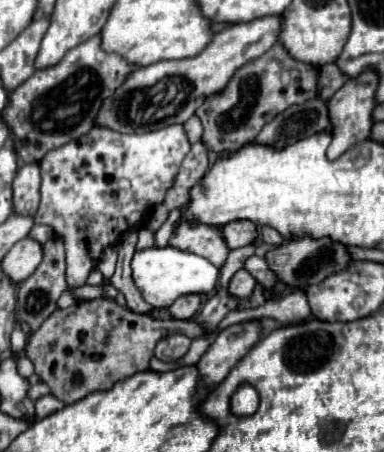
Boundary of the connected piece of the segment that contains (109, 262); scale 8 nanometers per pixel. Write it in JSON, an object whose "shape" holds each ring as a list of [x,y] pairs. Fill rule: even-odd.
{"shape":[[[112,247],[112,249],[106,249],[106,251],[102,253],[98,269],[102,271],[104,279],[110,279],[110,277],[114,275],[114,267],[116,267],[116,257],[118,257],[118,251],[116,251],[116,247]]]}

